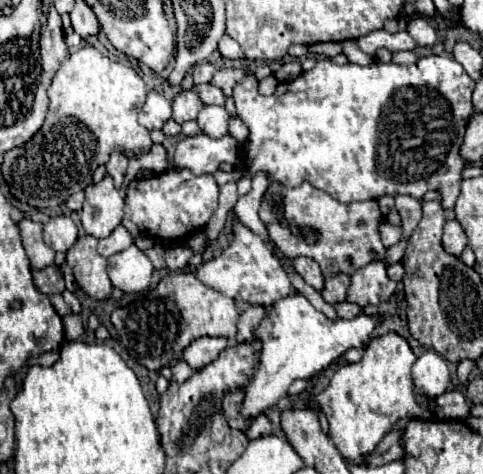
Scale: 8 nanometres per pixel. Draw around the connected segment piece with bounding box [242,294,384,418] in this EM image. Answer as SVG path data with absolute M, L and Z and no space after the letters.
M302 294L286 296L266 308L268 316L262 318L260 326L254 332L254 338L262 340L262 354L260 366L252 374L250 384L244 388L246 398L242 404L242 416L246 418L258 416L266 408L274 406L282 396L288 394L288 386L296 378L308 380L328 364L332 364L336 358L340 358L346 350L362 348L384 320L384 314L370 316L364 312L360 312L352 320L330 320L322 312L318 312Z

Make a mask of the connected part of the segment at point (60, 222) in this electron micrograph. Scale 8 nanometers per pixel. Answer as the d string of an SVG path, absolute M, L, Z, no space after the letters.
M54 216L44 224L44 242L56 252L66 252L78 240L78 228L68 216Z

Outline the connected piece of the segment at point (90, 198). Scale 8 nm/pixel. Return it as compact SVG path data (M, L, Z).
M106 174L98 184L90 184L84 190L82 206L82 226L86 234L94 238L106 238L124 216L124 200L114 188L112 178Z

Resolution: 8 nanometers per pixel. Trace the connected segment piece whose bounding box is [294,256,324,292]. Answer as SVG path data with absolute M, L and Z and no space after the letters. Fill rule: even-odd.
M300 256L300 258L294 260L294 270L304 278L306 284L310 284L312 288L316 288L318 292L324 288L324 276L320 272L320 266L314 260Z

